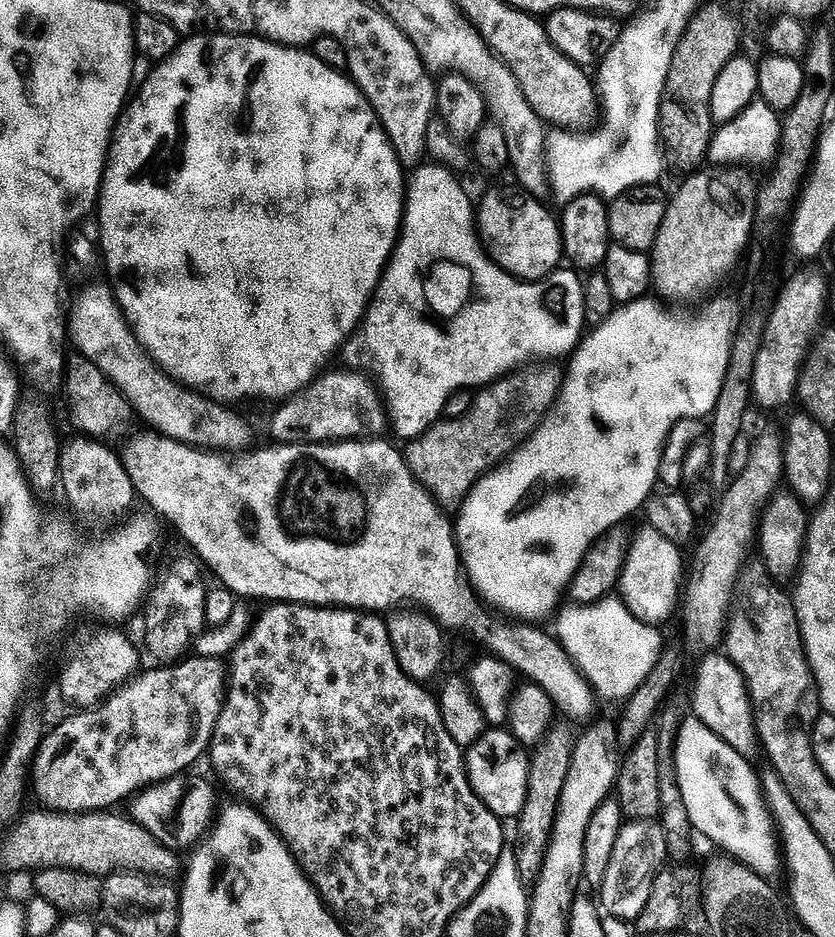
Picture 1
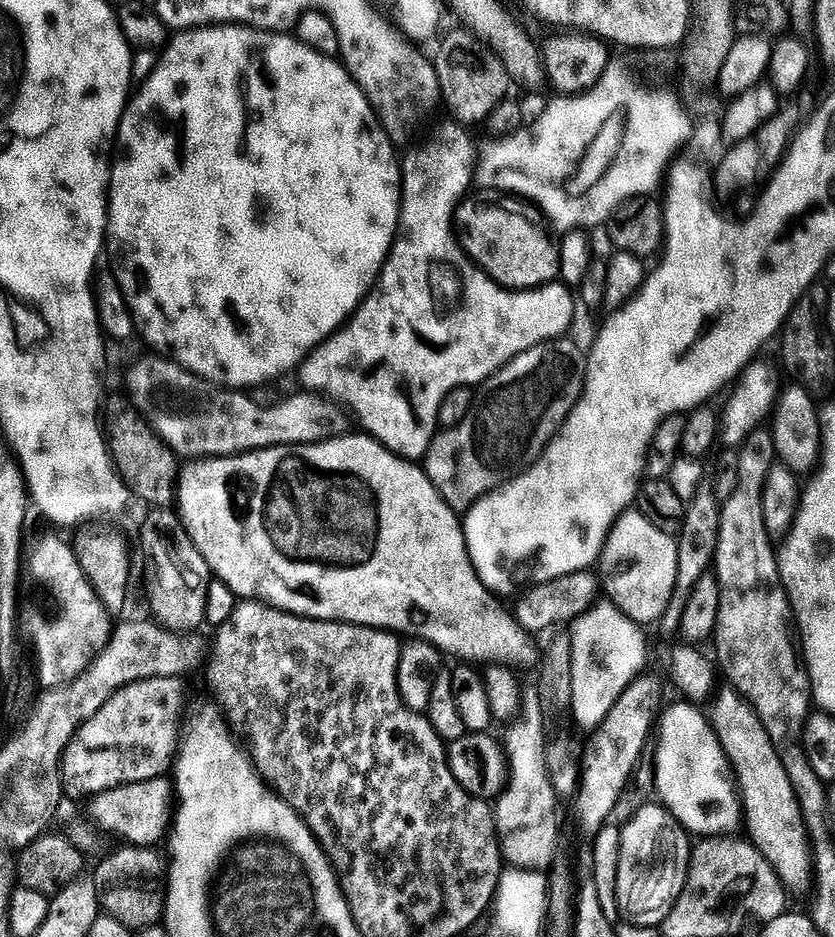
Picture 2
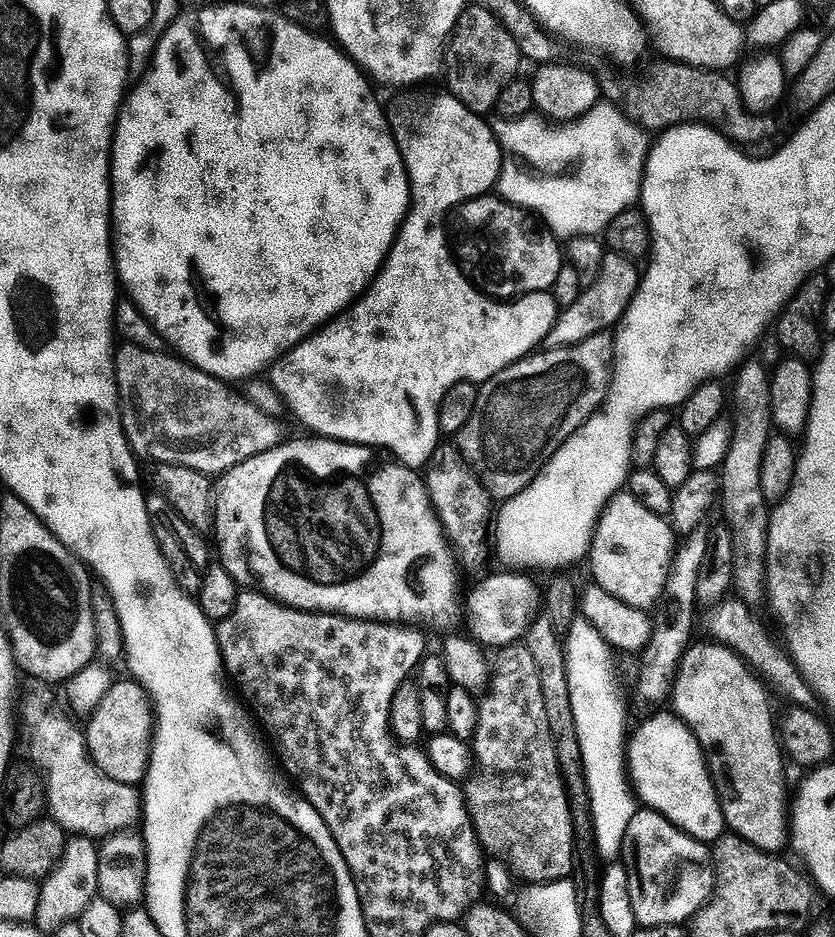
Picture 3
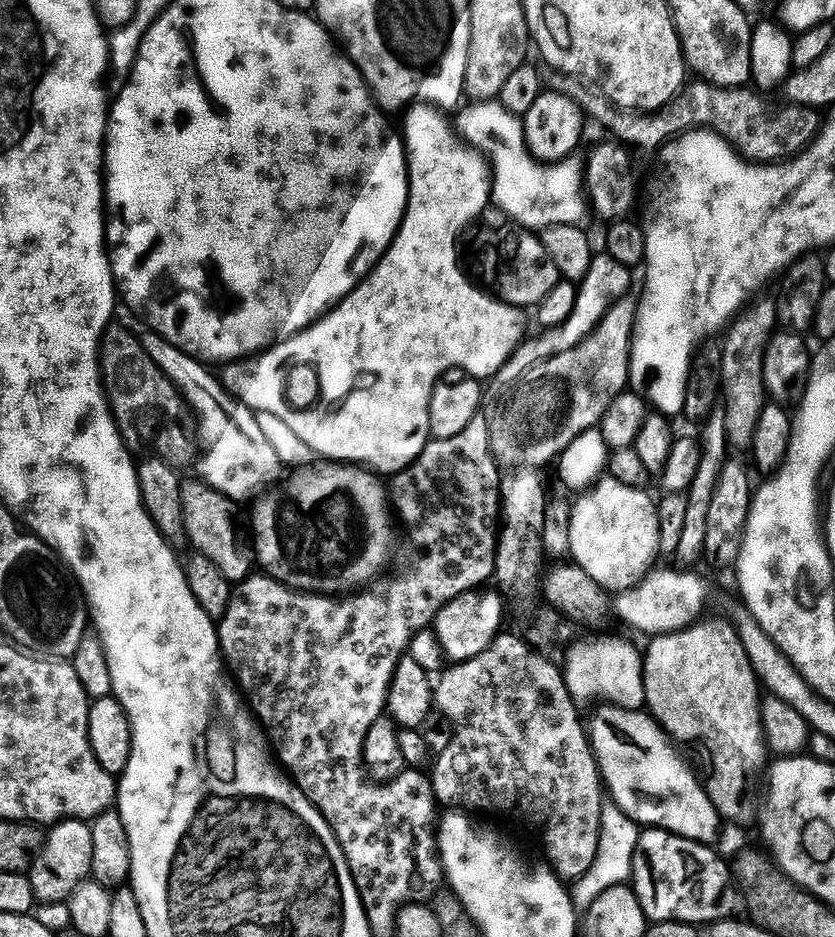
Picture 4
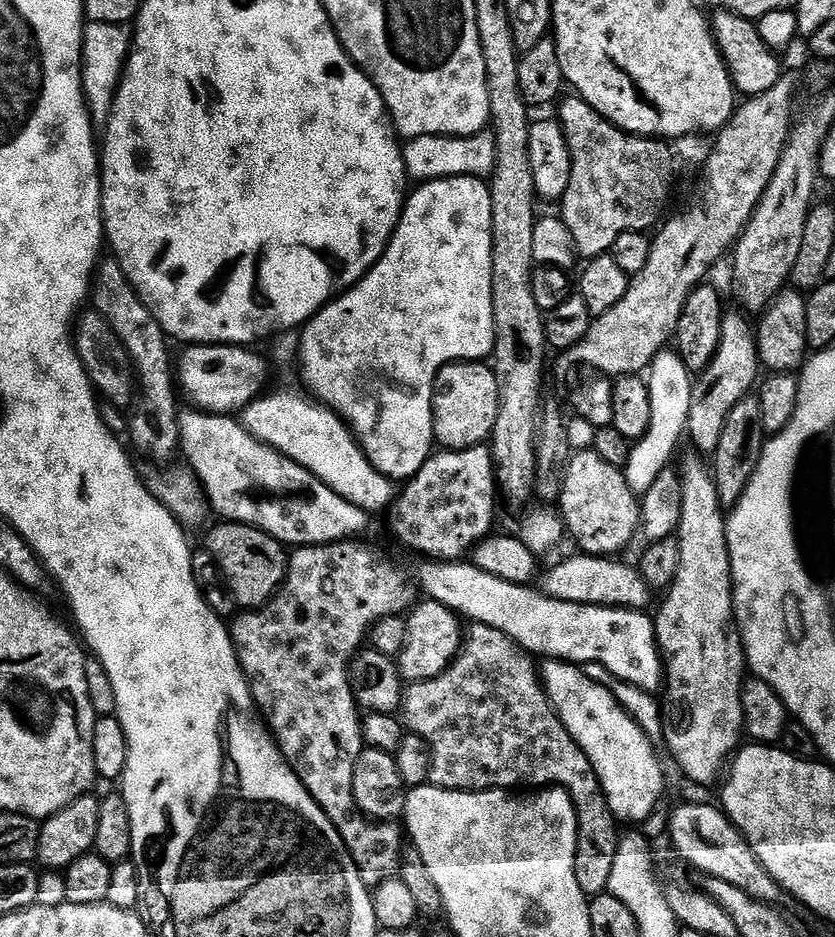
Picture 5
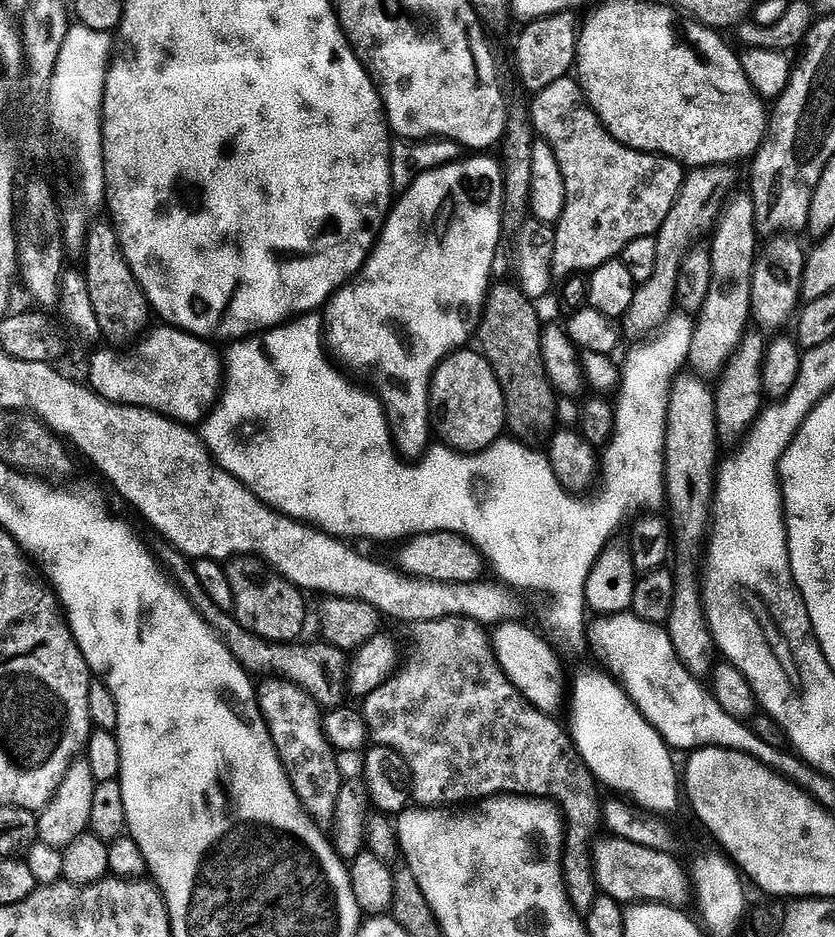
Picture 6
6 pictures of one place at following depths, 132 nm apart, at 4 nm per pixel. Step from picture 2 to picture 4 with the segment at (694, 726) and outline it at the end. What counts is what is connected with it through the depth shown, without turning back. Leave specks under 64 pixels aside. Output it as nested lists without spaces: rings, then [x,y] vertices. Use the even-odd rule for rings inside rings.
[[[604,702],[604,705],[597,710],[592,716],[592,724],[590,720],[590,743],[592,746],[592,752],[596,756],[596,765],[600,767],[600,774],[603,783],[606,785],[607,791],[610,793],[611,803],[614,803],[627,815],[630,819],[634,820],[636,824],[640,826],[651,826],[654,828],[664,828],[668,832],[672,832],[676,836],[685,836],[688,840],[693,840],[699,844],[707,844],[709,846],[715,845],[717,842],[716,835],[720,832],[720,824],[722,825],[722,817],[719,810],[714,806],[714,802],[710,802],[710,798],[706,794],[701,777],[697,775],[691,767],[688,768],[684,765],[684,760],[679,756],[677,745],[673,743],[667,732],[652,719],[651,715],[647,711],[634,709],[626,709],[621,707],[617,703]]]

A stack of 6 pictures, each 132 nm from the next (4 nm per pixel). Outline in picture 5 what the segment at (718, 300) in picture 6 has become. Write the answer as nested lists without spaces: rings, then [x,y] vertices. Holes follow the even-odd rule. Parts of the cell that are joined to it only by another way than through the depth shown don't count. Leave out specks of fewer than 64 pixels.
[[[727,311],[721,322],[721,339],[713,360],[697,375],[689,389],[686,403],[686,425],[688,440],[694,444],[697,453],[710,456],[716,452],[722,428],[734,405],[744,400],[757,385],[759,356],[756,350],[754,330],[743,313]]]

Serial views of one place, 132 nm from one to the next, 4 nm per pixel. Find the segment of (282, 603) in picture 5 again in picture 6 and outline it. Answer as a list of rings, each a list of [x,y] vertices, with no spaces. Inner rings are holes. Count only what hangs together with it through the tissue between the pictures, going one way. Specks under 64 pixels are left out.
[[[264,678],[258,684],[258,699],[260,701],[260,713],[264,715],[266,726],[270,730],[270,738],[280,755],[282,766],[292,783],[292,789],[296,791],[296,796],[300,800],[300,805],[309,816],[321,826],[328,826],[336,819],[336,803],[342,783],[340,776],[340,764],[338,753],[333,748],[331,742],[326,738],[324,733],[324,717],[320,705],[306,694],[306,690],[291,681],[281,678]]]

